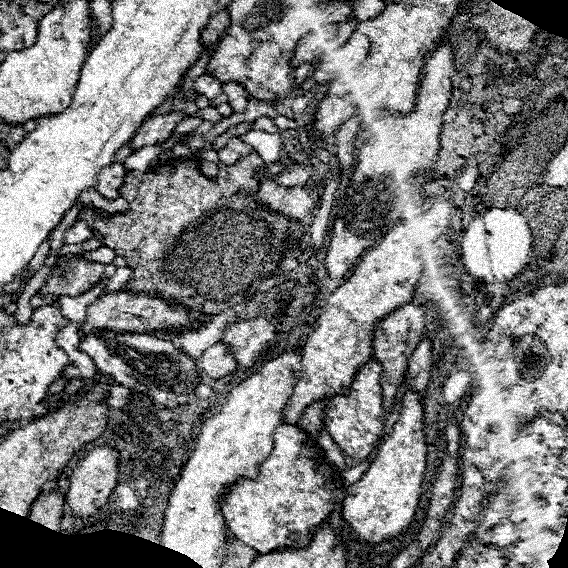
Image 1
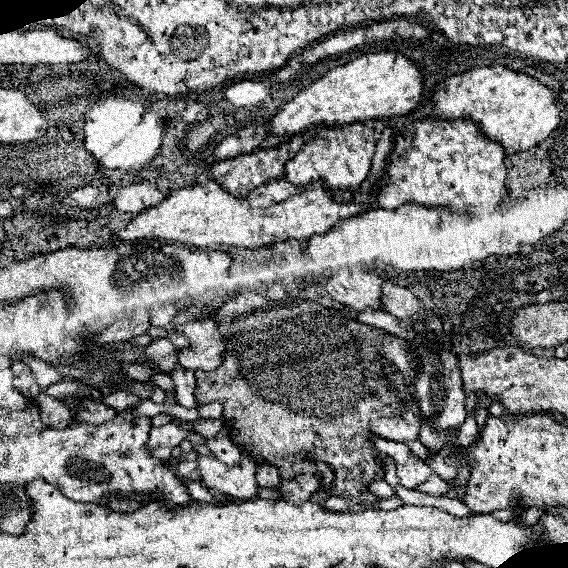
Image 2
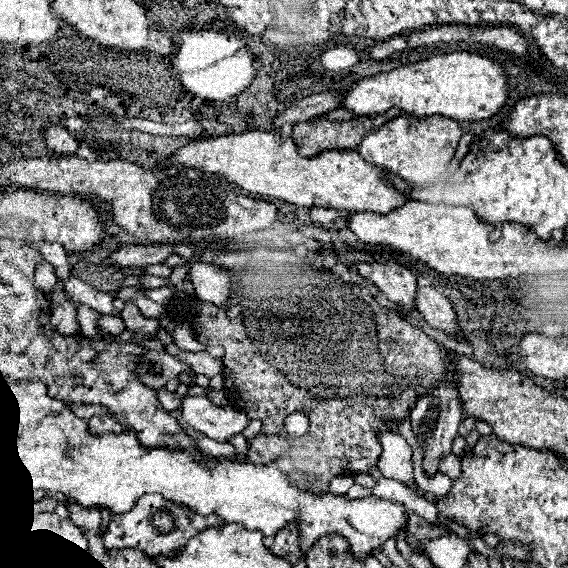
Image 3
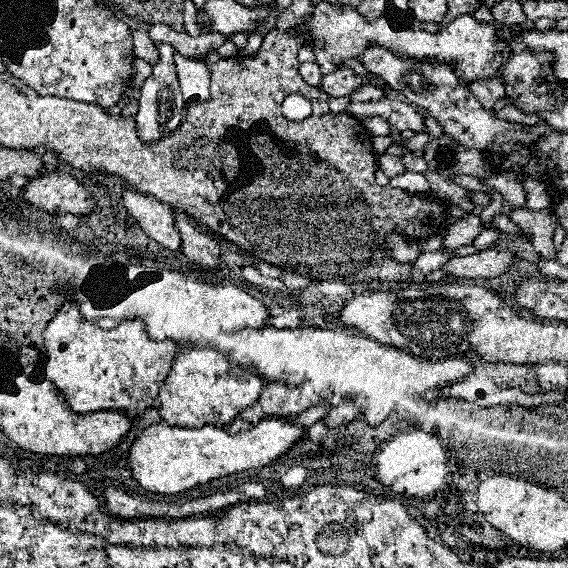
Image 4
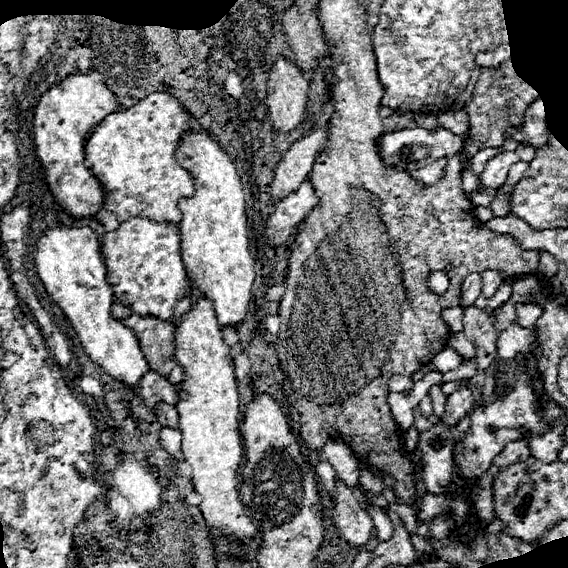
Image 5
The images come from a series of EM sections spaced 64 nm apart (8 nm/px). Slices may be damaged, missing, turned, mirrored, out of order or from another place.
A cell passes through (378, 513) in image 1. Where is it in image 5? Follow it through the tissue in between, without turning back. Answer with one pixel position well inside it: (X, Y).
(70, 264)

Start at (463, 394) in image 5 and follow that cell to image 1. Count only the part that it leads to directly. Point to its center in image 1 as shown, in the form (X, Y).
(156, 130)

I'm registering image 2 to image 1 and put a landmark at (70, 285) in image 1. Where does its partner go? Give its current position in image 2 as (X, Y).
(416, 459)

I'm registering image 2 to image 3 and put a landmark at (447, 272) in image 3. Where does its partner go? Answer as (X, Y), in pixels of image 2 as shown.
(413, 271)

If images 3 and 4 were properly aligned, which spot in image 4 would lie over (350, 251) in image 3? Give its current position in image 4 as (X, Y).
(254, 284)

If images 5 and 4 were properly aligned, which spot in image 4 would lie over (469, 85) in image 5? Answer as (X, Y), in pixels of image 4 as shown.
(118, 20)

